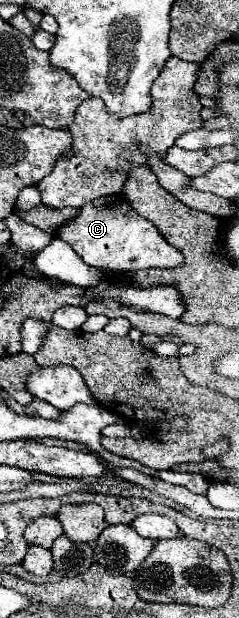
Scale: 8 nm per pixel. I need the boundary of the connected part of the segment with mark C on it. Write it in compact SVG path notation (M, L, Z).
M121 195L95 199L83 205L81 215L61 227L57 237L63 237L87 265L107 271L173 268L183 262L183 255L147 219L137 215Z

